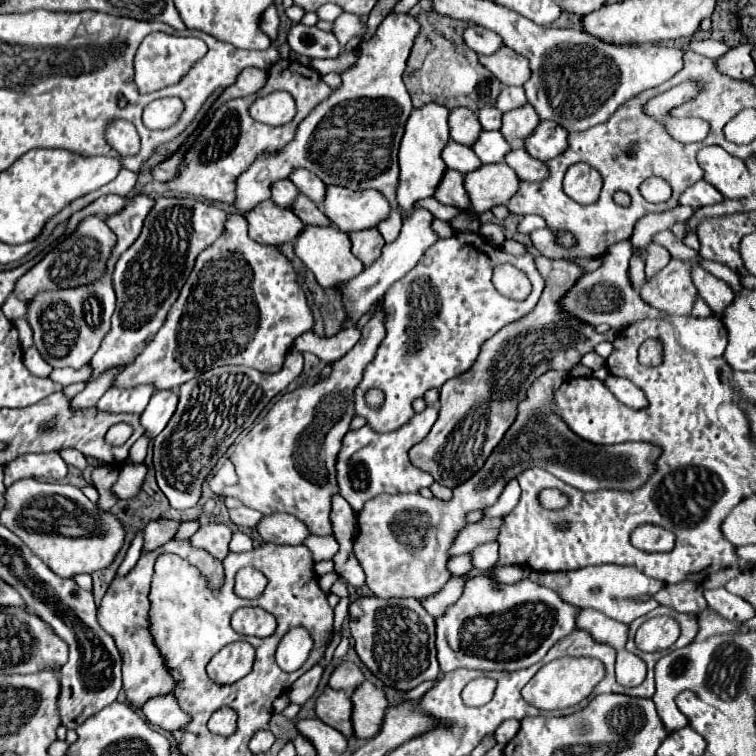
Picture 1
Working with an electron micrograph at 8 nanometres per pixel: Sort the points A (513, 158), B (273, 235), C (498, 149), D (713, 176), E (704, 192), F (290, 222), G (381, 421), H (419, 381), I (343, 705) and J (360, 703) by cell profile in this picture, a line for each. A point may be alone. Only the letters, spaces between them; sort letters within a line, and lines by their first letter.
A
B F
C
D
E
G H
I
J

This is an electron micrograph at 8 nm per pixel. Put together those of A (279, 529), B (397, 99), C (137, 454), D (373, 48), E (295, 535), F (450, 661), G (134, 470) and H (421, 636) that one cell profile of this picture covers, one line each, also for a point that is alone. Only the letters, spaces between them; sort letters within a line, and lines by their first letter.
A E
B D
C
F
G
H

